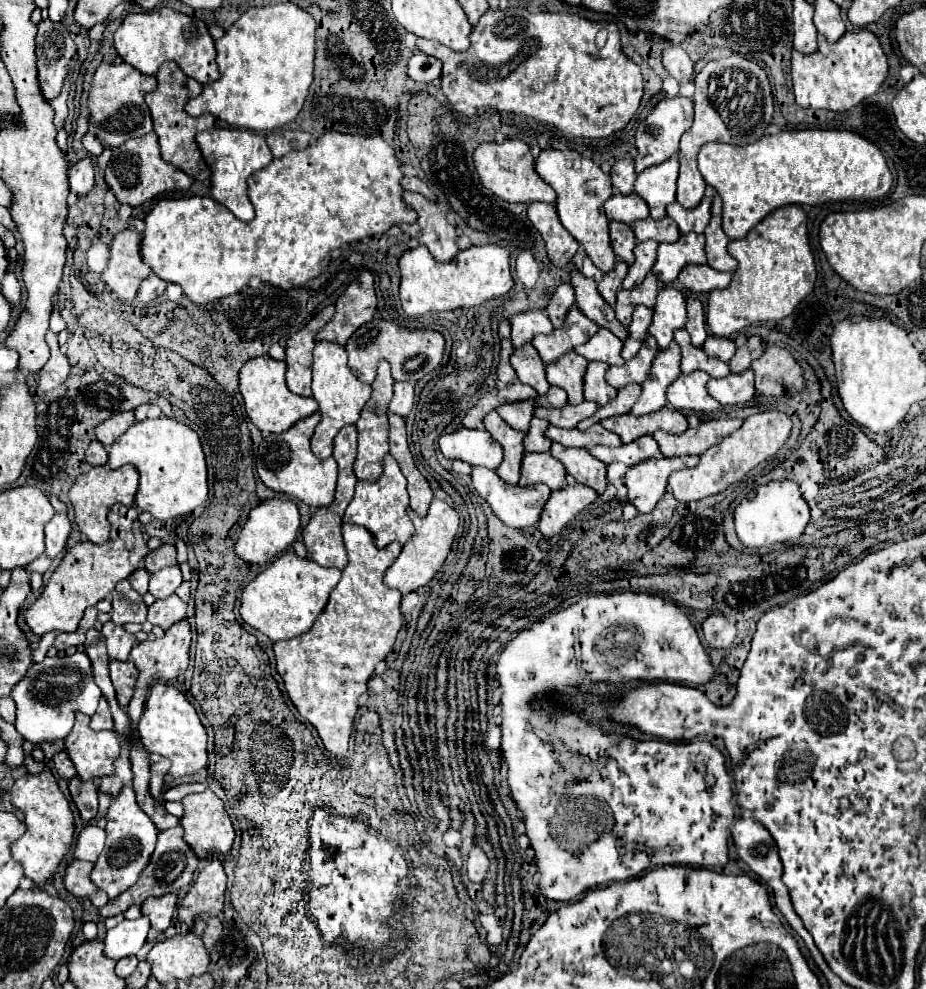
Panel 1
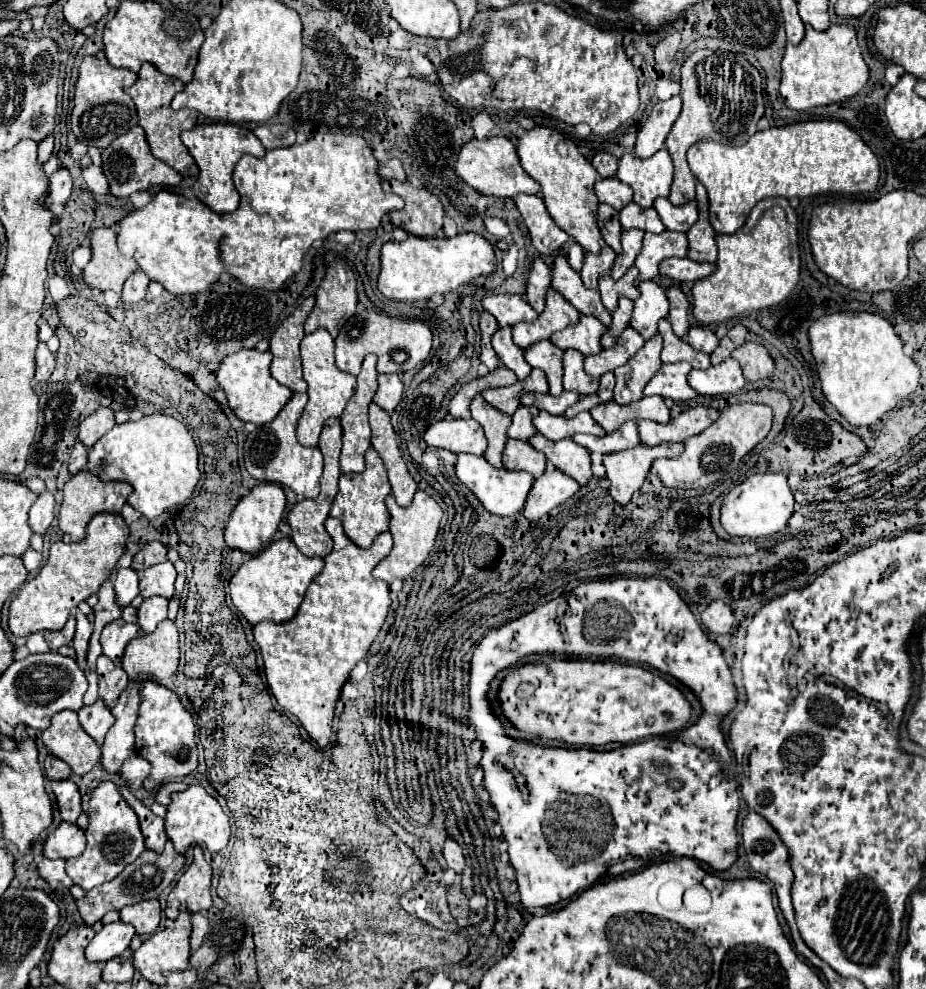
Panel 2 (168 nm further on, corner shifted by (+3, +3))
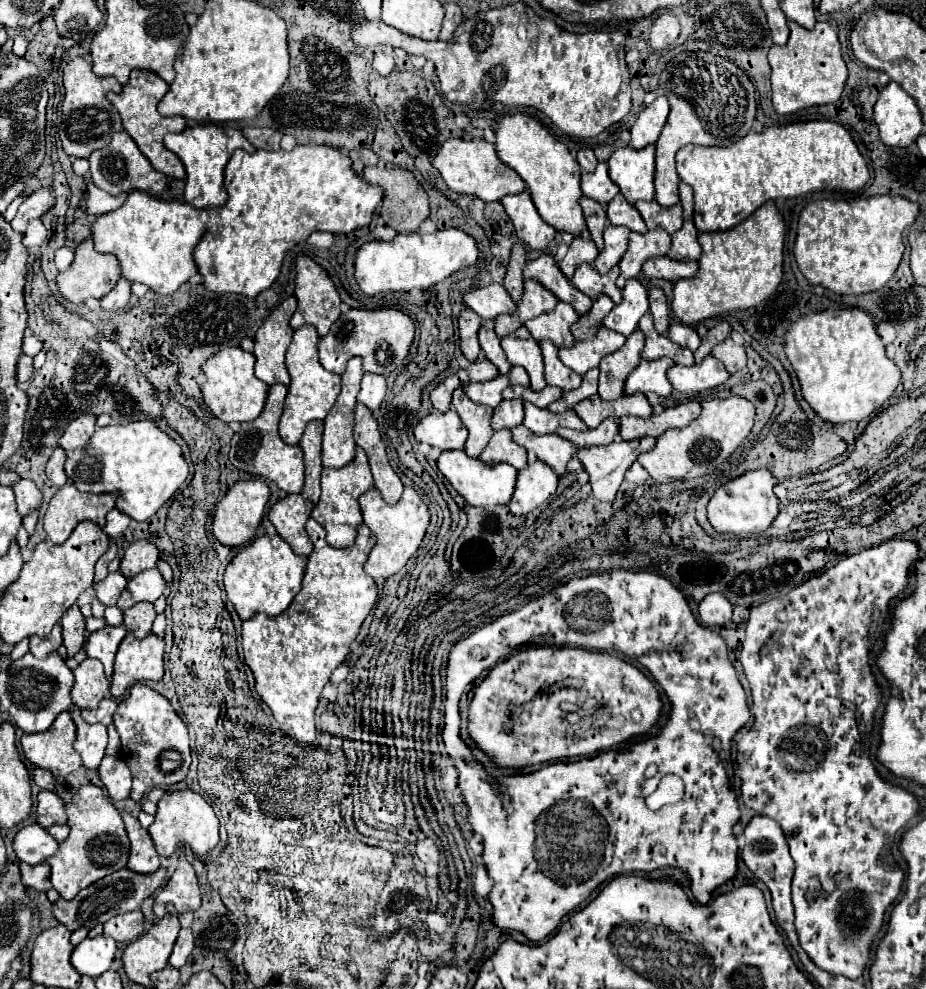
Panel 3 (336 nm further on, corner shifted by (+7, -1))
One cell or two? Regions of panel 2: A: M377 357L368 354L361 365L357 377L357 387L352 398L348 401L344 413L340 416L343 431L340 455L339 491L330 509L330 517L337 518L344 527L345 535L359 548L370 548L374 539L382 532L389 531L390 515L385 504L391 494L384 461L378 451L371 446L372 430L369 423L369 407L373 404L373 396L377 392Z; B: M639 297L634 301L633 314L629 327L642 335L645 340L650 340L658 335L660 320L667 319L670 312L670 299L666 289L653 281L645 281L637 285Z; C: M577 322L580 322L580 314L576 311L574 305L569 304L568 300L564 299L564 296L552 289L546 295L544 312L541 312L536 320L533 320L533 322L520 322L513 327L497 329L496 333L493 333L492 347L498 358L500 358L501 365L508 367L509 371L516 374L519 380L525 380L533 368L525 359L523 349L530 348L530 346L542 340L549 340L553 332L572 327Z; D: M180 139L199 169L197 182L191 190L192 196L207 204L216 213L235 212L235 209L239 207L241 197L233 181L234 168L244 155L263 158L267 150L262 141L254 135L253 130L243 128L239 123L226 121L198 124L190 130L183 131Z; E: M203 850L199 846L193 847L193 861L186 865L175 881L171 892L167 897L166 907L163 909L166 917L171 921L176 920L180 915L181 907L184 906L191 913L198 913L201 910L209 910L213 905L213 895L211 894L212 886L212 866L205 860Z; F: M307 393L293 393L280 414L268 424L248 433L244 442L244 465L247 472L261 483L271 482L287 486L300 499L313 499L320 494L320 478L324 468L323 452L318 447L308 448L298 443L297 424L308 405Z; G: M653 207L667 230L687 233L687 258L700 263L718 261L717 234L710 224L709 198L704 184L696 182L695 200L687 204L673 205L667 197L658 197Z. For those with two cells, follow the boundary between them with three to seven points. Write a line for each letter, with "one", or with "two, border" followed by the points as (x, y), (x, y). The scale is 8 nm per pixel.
A: two, border (370, 445), (365, 450), (364, 468), (361, 471), (341, 473)
B: one
C: two, border (511, 327), (511, 337), (522, 349)
D: one
E: one
F: one
G: two, border (695, 200), (698, 216), (687, 232)

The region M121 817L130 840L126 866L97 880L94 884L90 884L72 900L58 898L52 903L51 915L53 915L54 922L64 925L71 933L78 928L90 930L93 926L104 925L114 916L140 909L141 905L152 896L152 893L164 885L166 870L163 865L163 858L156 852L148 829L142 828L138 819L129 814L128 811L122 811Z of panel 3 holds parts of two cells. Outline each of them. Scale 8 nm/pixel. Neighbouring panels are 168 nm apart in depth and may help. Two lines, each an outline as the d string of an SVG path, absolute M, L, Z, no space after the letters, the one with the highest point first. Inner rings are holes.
M122 811L121 817L130 840L128 861L125 868L138 874L152 874L163 865L154 843L150 839L147 828L142 828L138 819Z
M164 865L152 874L138 874L125 867L112 872L112 874L81 890L72 900L64 900L63 898L55 900L51 908L53 920L64 925L71 933L78 928L90 930L93 926L104 925L114 916L140 909L141 905L152 896L152 893L163 887L165 872Z

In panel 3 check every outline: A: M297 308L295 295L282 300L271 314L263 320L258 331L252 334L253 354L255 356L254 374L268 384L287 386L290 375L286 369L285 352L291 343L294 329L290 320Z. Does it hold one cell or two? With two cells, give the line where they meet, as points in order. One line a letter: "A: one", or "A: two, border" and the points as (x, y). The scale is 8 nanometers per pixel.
A: one

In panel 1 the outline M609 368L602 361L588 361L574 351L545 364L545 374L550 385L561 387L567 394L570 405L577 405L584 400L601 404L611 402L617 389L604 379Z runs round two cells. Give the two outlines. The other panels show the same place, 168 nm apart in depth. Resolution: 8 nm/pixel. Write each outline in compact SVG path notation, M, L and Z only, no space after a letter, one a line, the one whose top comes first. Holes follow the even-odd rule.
M574 351L545 364L545 374L550 385L561 387L567 394L570 405L577 405L584 401L583 374L587 369L588 359L584 359Z
M588 361L587 369L583 374L583 396L584 400L601 404L611 402L615 397L617 389L611 387L604 379L605 372L609 368L602 361Z

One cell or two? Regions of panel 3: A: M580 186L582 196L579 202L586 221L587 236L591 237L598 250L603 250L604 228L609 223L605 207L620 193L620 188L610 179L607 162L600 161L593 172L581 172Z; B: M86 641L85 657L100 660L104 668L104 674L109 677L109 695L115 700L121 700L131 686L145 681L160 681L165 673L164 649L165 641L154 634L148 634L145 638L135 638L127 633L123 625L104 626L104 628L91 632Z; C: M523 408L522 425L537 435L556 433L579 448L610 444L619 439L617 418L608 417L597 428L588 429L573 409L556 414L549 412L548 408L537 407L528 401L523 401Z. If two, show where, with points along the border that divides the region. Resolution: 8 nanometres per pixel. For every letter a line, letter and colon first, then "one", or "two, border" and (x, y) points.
A: two, border (582, 195), (592, 197), (605, 206)
B: two, border (126, 632), (115, 652), (111, 677)
C: two, border (587, 429), (579, 430), (561, 426), (555, 432)

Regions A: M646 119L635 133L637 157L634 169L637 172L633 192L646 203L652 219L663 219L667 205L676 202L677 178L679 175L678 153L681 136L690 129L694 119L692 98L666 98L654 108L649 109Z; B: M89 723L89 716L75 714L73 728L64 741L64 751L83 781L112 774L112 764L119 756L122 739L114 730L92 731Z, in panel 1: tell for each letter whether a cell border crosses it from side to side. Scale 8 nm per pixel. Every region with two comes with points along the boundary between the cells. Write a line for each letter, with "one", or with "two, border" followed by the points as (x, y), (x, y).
A: two, border (675, 155), (672, 154), (661, 162), (647, 166), (637, 173)
B: one

